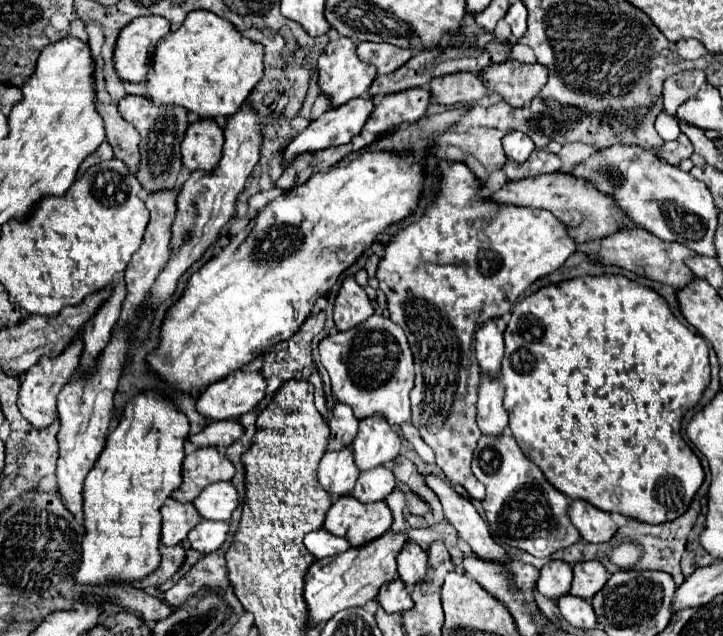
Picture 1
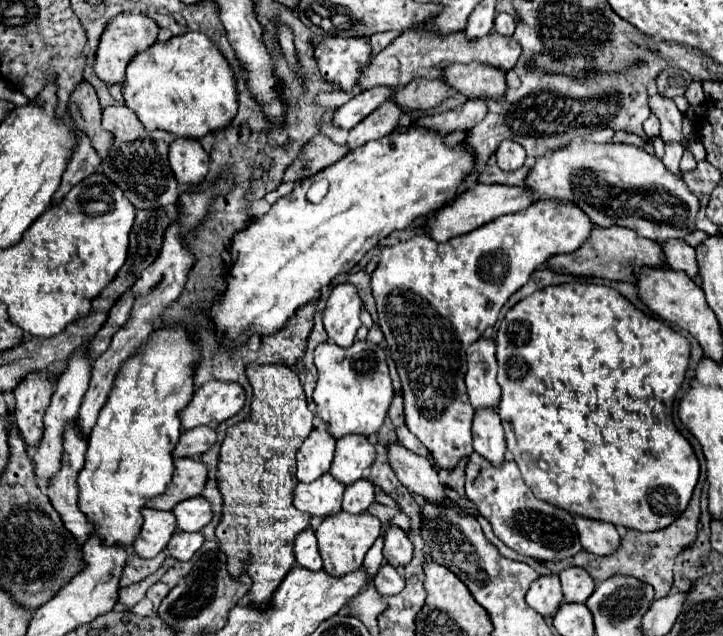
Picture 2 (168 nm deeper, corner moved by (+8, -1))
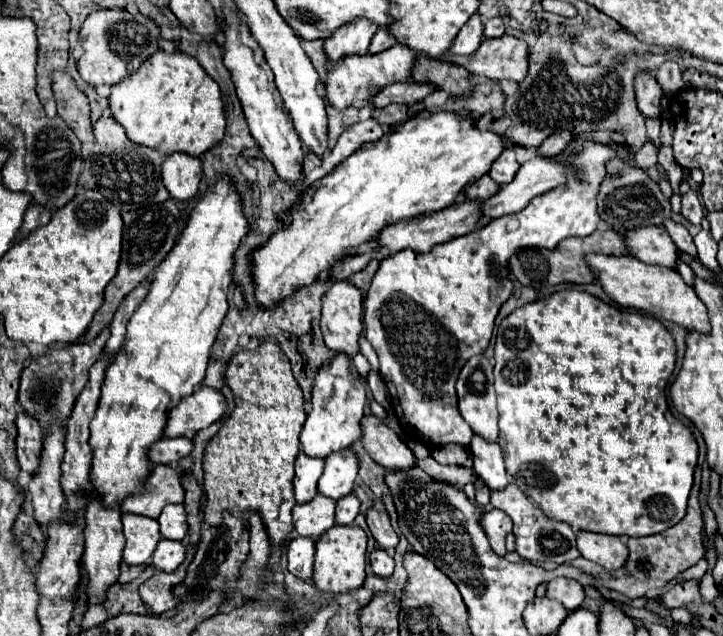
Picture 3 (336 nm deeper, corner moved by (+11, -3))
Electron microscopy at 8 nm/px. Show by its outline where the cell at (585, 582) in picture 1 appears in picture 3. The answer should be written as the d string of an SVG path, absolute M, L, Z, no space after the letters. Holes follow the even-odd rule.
M554 578L546 586L546 596L560 602L568 612L574 612L584 600L584 588L576 580Z

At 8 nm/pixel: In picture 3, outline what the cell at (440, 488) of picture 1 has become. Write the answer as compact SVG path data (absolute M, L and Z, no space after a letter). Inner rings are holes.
M364 414L360 424L362 446L374 462L388 470L402 470L414 466L414 452L380 418L376 418L374 414Z

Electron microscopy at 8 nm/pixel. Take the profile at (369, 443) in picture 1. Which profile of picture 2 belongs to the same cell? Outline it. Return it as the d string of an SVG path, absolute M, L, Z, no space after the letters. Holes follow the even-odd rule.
M351 434L337 440L335 458L331 464L331 474L343 482L351 484L363 476L367 476L369 468L375 462L375 446L363 434Z

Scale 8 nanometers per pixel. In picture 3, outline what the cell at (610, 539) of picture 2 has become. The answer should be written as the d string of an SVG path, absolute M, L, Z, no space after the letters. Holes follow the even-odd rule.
M576 532L578 550L586 560L592 560L606 570L618 570L628 558L628 548L620 542L618 536L594 534L594 532Z

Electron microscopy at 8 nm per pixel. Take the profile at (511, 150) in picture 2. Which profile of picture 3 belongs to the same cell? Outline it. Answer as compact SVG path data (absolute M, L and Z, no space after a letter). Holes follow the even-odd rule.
M506 148L492 164L488 176L496 182L496 184L508 184L512 182L512 178L516 176L520 164L516 162L516 154L512 148Z

